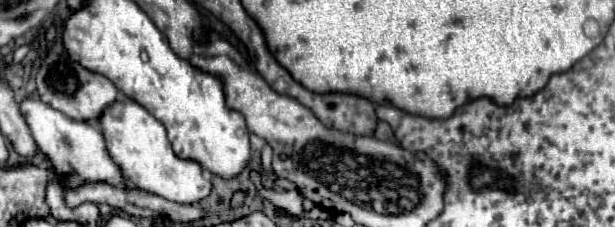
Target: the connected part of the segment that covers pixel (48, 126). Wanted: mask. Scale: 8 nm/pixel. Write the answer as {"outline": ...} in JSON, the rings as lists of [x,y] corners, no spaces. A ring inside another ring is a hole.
{"outline":[[[23,99],[19,103],[19,109],[31,129],[33,139],[39,145],[39,151],[51,159],[53,169],[57,173],[69,175],[67,185],[75,187],[85,181],[107,181],[111,185],[125,187],[123,173],[121,173],[119,165],[107,155],[103,135],[93,121],[75,121],[75,119],[63,115],[61,111],[53,109],[51,105],[43,103],[41,99]]]}

